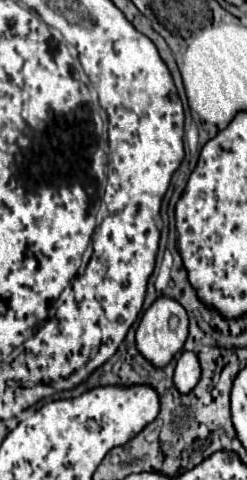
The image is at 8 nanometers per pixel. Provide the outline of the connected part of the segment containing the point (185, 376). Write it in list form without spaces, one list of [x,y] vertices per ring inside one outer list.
[[[182,352],[174,370],[174,384],[182,394],[188,394],[194,390],[194,386],[200,380],[200,362],[194,352]]]

